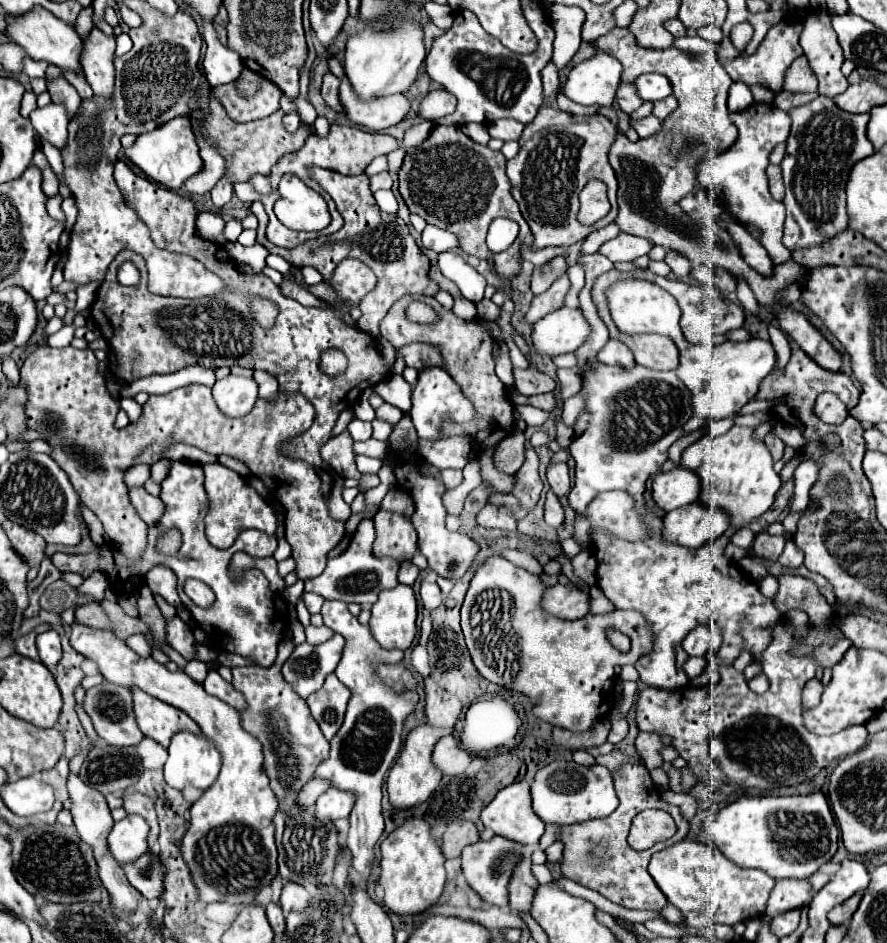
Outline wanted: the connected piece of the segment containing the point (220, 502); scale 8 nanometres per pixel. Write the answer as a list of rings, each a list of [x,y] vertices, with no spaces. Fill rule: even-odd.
[[[214,462],[214,464],[204,464],[204,488],[208,494],[208,512],[206,512],[206,538],[212,546],[216,548],[228,548],[234,544],[236,536],[246,530],[246,528],[258,528],[266,534],[272,534],[277,529],[276,510],[234,470]]]

